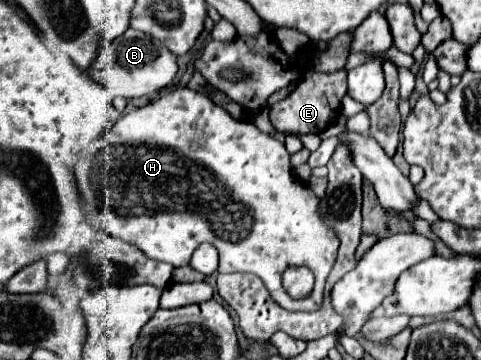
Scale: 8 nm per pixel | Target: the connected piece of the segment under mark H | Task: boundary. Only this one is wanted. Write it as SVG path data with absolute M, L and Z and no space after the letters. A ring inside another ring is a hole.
M176 88L128 112L98 138L96 150L76 162L74 172L86 220L110 236L140 248L148 258L186 266L192 252L202 242L210 242L222 256L222 274L252 272L260 276L272 298L286 310L320 308L324 282L334 266L340 240L320 216L318 196L294 176L290 152L282 142L258 130L254 122L232 118L204 92ZM288 266L306 266L316 276L314 290L302 300L290 298L282 286L282 274Z

